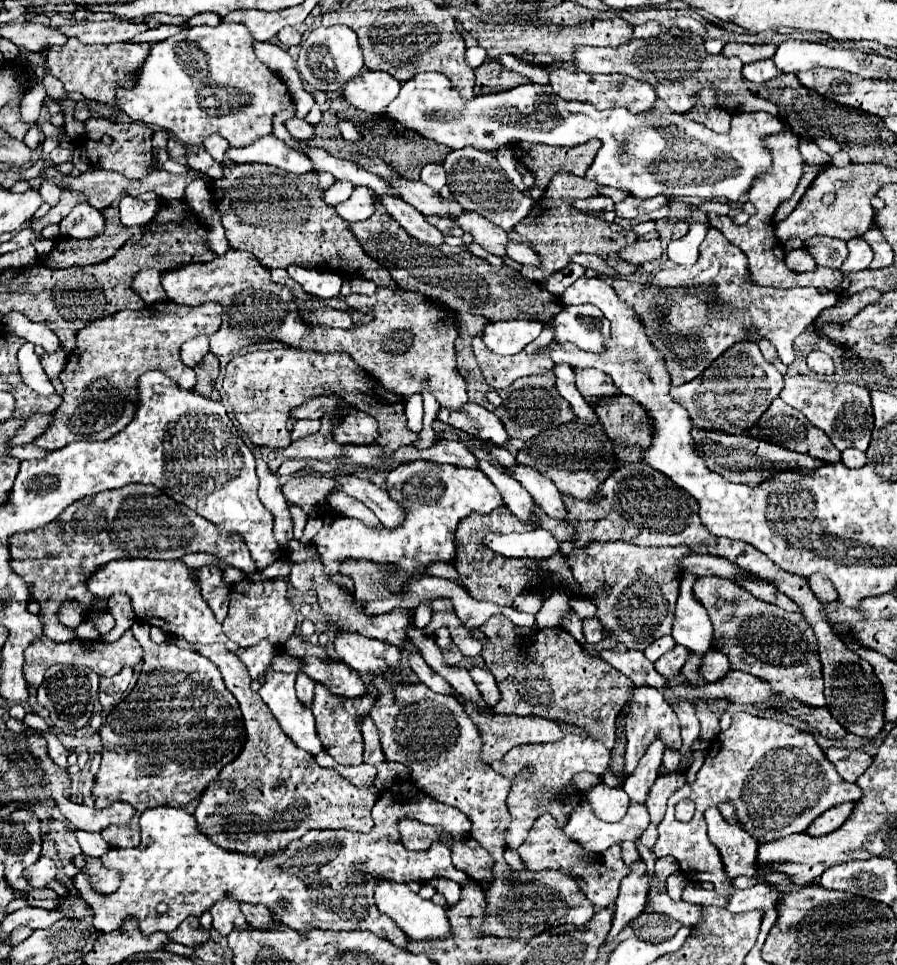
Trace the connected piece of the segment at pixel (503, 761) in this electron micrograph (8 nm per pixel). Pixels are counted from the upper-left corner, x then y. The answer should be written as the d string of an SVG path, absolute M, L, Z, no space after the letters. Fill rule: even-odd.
M574 732L566 734L560 742L514 746L498 762L492 762L492 768L496 772L512 780L512 788L506 800L510 816L512 816L512 822L506 830L508 848L517 850L527 838L536 818L544 812L550 812L560 824L566 824L570 818L570 812L584 796L574 786L572 776L580 770L588 770L596 776L602 776L602 772L608 768L608 762L610 762L610 750L604 748L602 742L590 738L588 734L574 734ZM526 764L532 764L534 768L534 774L530 776L530 780L514 780L514 774Z

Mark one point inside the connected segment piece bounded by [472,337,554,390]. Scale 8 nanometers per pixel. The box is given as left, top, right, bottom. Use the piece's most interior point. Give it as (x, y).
(499, 371)

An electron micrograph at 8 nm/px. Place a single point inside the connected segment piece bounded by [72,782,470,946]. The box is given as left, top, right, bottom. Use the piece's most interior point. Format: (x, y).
(328, 876)

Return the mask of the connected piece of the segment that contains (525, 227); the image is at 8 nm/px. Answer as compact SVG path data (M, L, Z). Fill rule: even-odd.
M566 172L554 174L554 178L546 186L542 198L536 200L532 212L514 228L516 234L520 234L522 238L530 240L534 252L540 258L540 266L536 266L536 268L522 266L520 268L520 274L524 278L542 282L550 274L554 274L554 272L562 270L564 266L568 266L570 258L574 254L578 254L578 252L598 254L600 258L604 258L610 266L614 266L624 276L628 276L628 274L634 272L634 266L630 266L630 264L626 264L626 262L622 262L618 258L618 254L620 254L620 250L624 246L630 246L630 242L634 244L634 232L622 232L614 240L602 240L602 242L598 242L598 218L572 206L572 202L586 200L586 198L592 198L592 196L600 196L600 184L598 182L590 182L584 176L572 176L572 174L566 174Z

